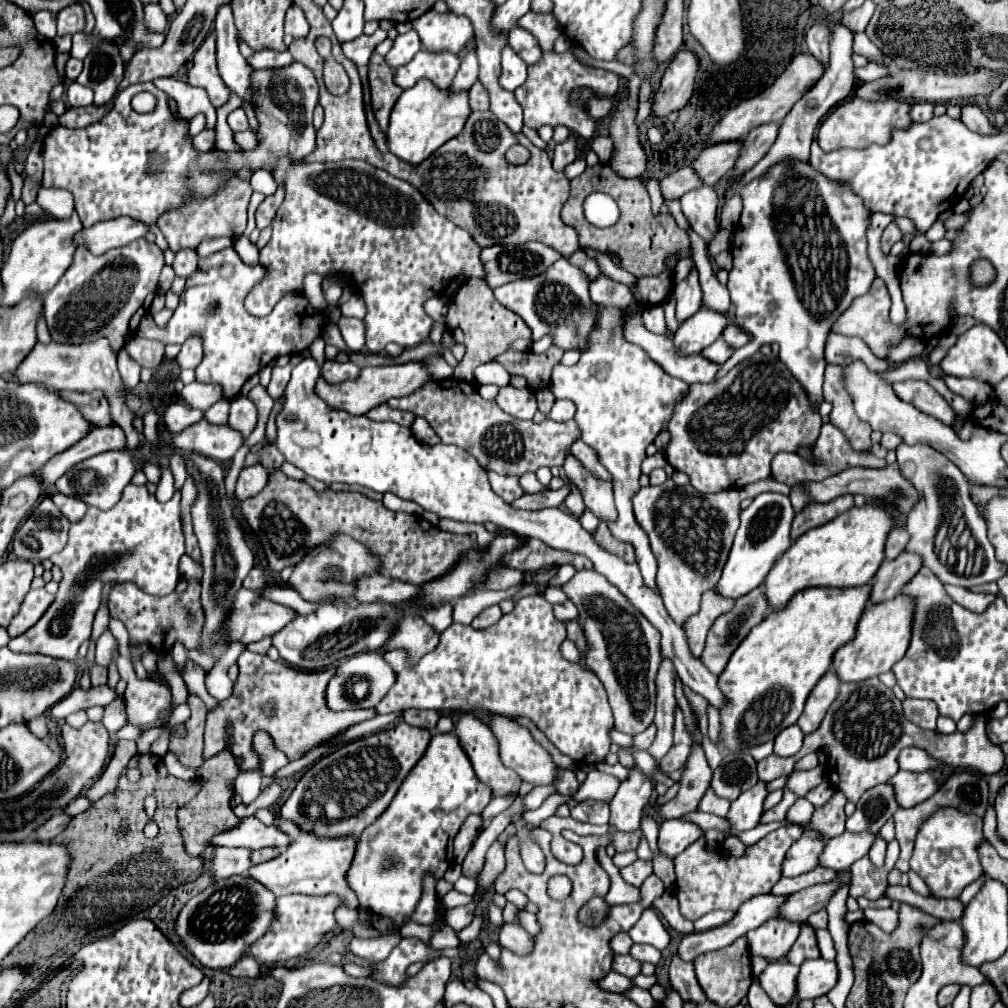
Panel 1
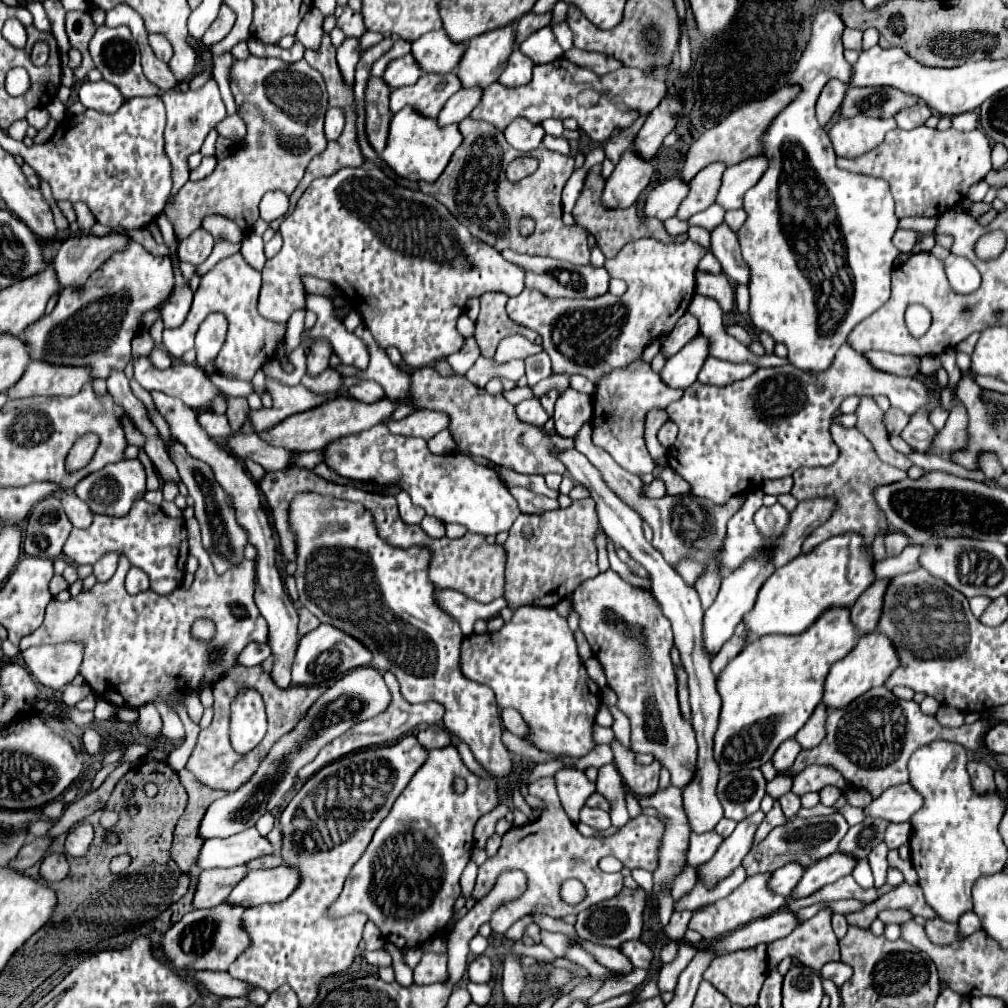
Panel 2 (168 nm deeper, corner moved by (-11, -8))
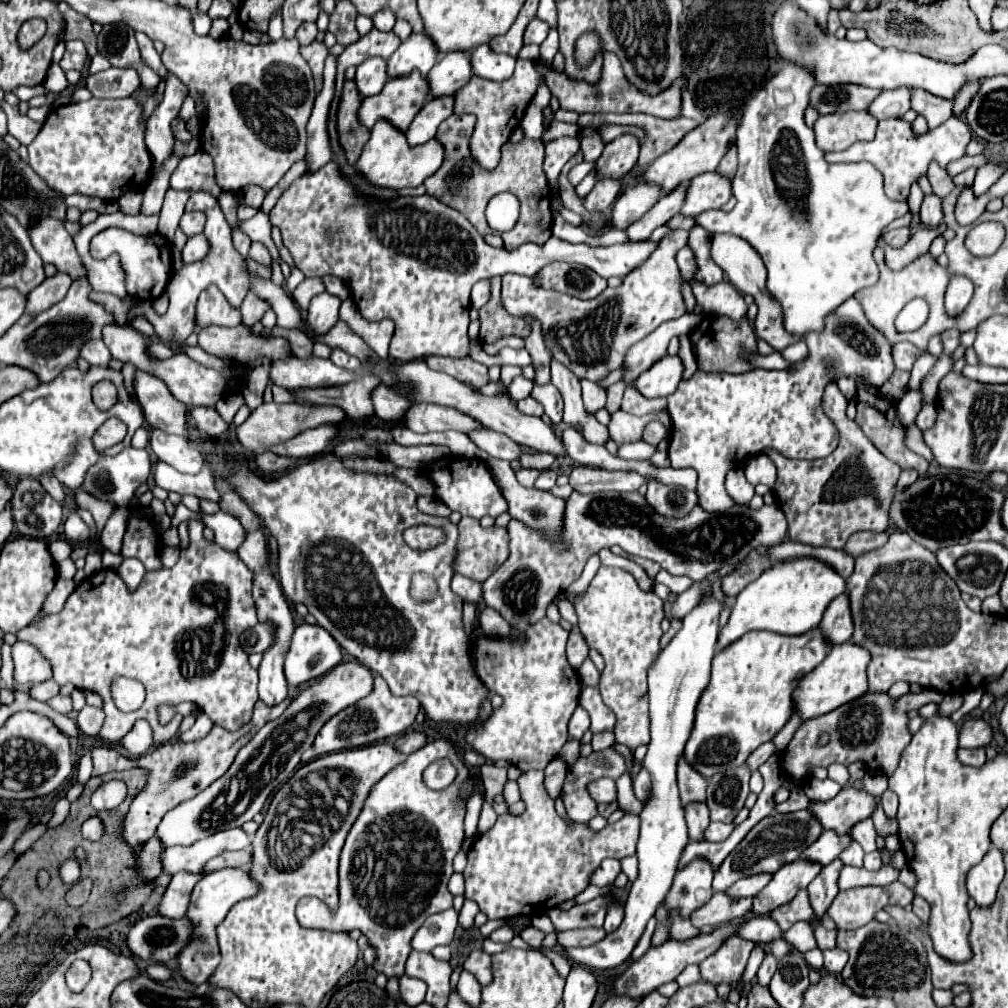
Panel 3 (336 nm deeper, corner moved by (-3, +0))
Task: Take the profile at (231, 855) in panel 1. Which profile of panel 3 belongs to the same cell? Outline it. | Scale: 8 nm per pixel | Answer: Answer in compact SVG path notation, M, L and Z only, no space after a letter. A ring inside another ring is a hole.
M180 871L172 877L164 897L162 897L162 903L158 907L160 915L164 917L170 917L170 919L178 919L178 917L184 917L186 911L188 911L188 905L190 905L190 895L192 895L192 889L194 885L206 875L206 871L200 871L200 873L190 873L190 871Z

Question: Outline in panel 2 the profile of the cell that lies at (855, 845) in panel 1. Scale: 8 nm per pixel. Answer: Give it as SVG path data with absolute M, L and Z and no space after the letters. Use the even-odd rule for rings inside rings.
M834 853L826 859L820 859L818 863L812 863L800 883L794 887L794 899L804 899L806 895L812 895L814 891L822 889L824 885L830 885L834 881L838 881L842 875L850 875L852 869L856 865L856 859L844 853Z

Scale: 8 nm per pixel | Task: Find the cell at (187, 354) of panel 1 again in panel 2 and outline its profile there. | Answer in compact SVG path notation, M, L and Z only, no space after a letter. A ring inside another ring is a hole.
M210 313L202 321L196 333L196 353L198 353L196 361L200 367L204 367L208 361L212 361L218 355L226 339L226 329L228 329L226 317L222 317L220 313Z

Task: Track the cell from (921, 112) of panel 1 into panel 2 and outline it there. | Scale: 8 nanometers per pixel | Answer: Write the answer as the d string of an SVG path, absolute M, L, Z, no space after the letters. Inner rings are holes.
M916 103L910 109L898 111L898 115L894 115L894 119L896 119L900 129L914 129L914 127L924 125L924 121L930 115L932 115L932 111L930 111L930 107L926 107L926 103Z

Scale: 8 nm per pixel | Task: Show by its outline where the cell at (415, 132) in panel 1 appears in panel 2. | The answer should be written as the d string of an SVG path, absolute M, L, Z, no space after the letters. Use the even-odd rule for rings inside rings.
M404 107L402 111L398 111L392 117L386 149L380 153L380 159L398 177L404 177L408 181L428 181L428 183L434 183L442 175L442 171L446 169L452 153L462 143L462 135L458 131L458 125L438 127L438 123L434 123L434 121L436 119L426 119L426 117L418 115L410 107Z

